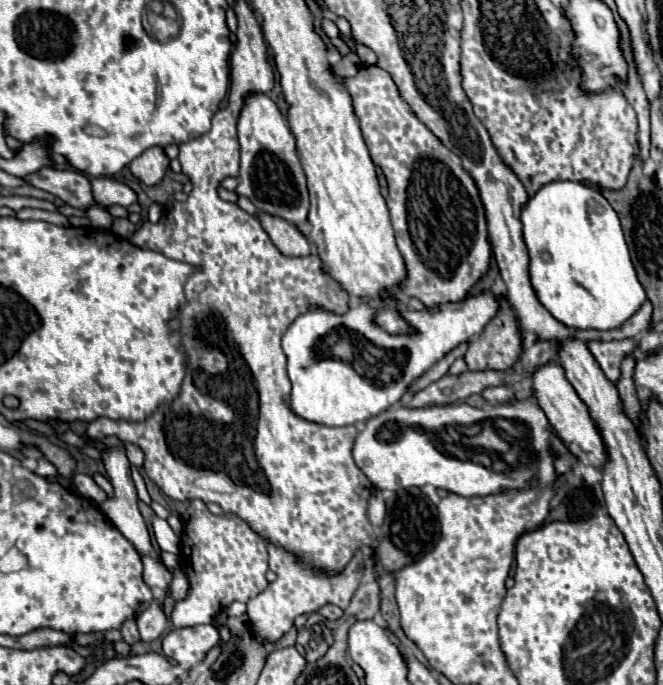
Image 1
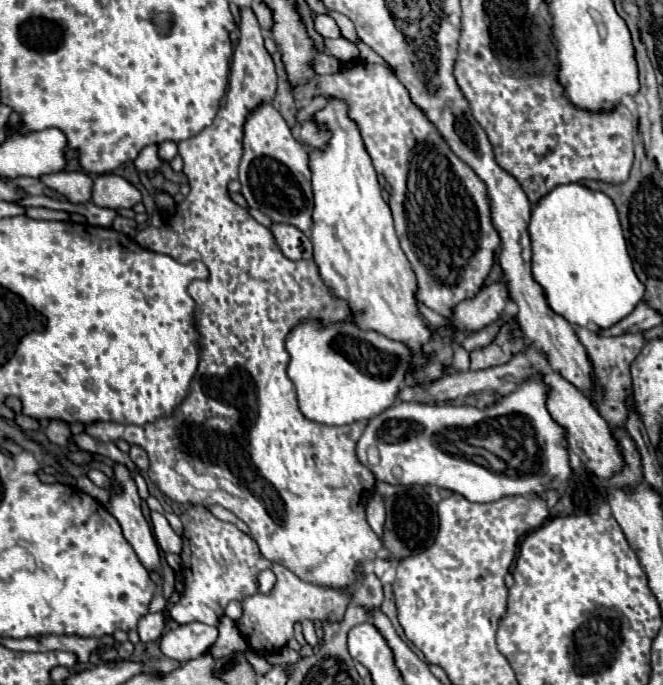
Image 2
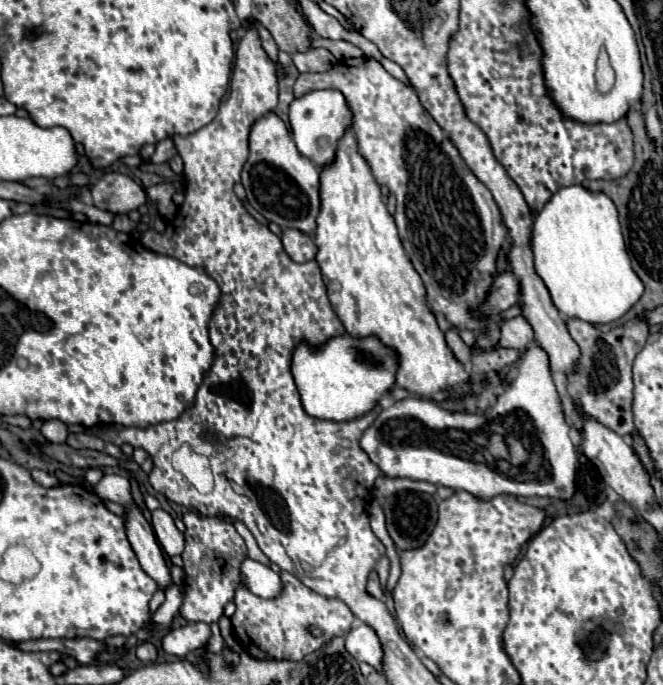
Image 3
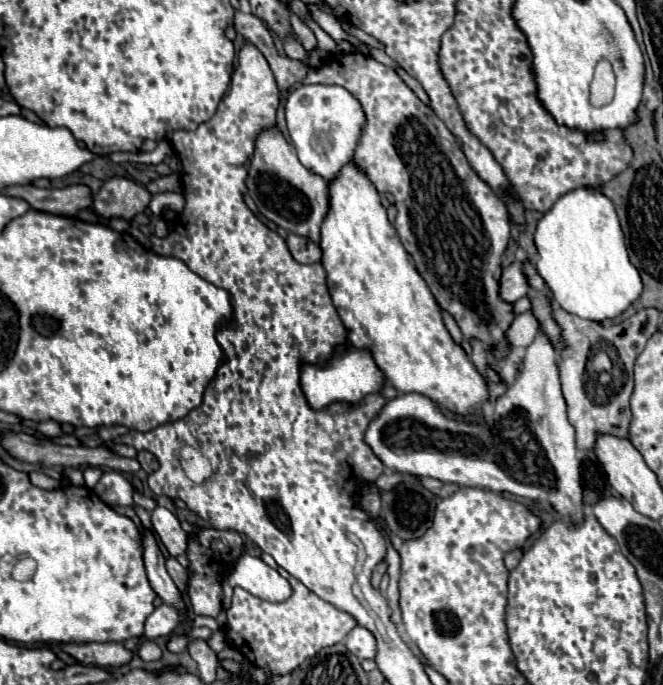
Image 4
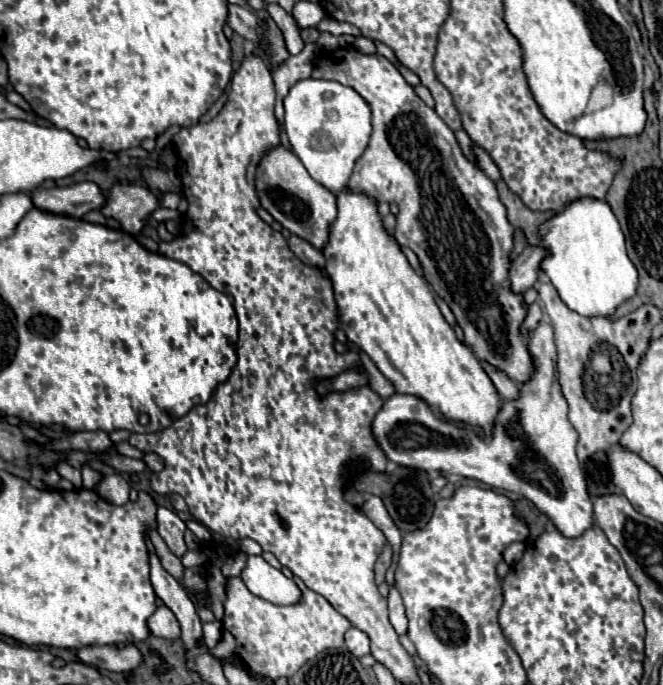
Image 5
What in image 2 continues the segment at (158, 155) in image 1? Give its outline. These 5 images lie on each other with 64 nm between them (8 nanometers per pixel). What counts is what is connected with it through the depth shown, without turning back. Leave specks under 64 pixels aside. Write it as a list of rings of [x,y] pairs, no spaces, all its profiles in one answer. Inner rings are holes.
[[[158,146],[144,148],[144,152],[140,152],[140,156],[134,160],[134,166],[138,172],[144,172],[150,178],[156,176],[162,166],[162,158],[158,156]]]

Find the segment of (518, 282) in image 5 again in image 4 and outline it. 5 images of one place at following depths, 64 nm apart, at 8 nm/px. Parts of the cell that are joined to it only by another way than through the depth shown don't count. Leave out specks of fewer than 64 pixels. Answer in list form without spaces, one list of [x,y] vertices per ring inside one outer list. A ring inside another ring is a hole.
[[[512,262],[504,272],[502,272],[502,278],[500,278],[500,300],[508,302],[508,304],[514,304],[516,300],[520,300],[522,296],[528,294],[528,282],[524,280],[524,274],[520,272],[520,264],[522,262]]]

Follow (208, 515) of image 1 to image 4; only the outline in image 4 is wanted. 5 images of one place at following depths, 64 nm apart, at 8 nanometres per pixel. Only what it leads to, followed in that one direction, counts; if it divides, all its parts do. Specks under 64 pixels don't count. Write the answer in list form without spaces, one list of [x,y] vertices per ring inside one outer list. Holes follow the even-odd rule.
[[[198,526],[198,530],[190,536],[188,540],[188,548],[186,548],[186,556],[188,556],[188,604],[194,616],[212,616],[216,618],[222,610],[222,600],[224,600],[224,592],[222,592],[222,580],[226,578],[226,574],[230,572],[230,568],[236,566],[238,558],[244,552],[244,538],[234,532],[234,530],[218,530],[212,526]]]

